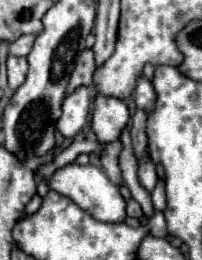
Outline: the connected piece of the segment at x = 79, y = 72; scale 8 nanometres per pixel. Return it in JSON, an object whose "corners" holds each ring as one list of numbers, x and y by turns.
{"corners":[[83,49,83,53,79,53,79,61,75,65,75,71,71,73,71,81,69,81,67,93,73,93,81,85,91,85,93,71,95,71,93,51,91,49]]}

